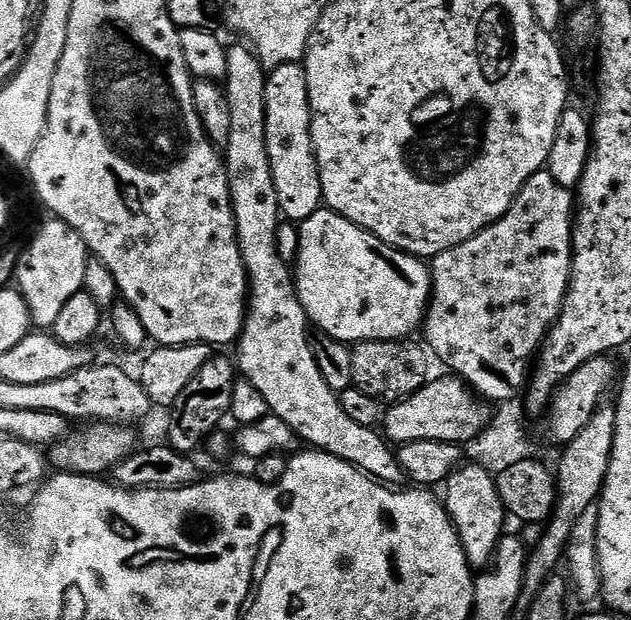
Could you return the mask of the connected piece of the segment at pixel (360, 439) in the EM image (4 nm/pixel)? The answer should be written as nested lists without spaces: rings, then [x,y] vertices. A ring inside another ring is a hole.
[[[238,42],[235,48],[227,47],[224,91],[230,107],[231,133],[224,142],[224,163],[226,177],[230,183],[230,204],[234,208],[236,218],[238,245],[246,267],[248,285],[246,321],[242,323],[242,335],[236,341],[236,349],[238,348],[236,368],[241,379],[252,382],[252,386],[256,386],[256,390],[264,394],[264,402],[268,402],[271,413],[288,422],[290,429],[298,435],[299,441],[306,443],[307,440],[310,443],[307,445],[311,449],[332,454],[387,486],[398,486],[404,480],[404,473],[395,449],[381,431],[365,428],[360,426],[360,422],[356,422],[356,418],[348,418],[347,405],[341,404],[338,401],[341,400],[339,393],[333,392],[328,382],[324,382],[320,366],[316,366],[316,358],[312,358],[308,317],[298,297],[295,273],[291,265],[280,258],[280,251],[277,249],[280,213],[265,138],[267,75],[267,69],[263,68],[257,56],[245,43]]]

